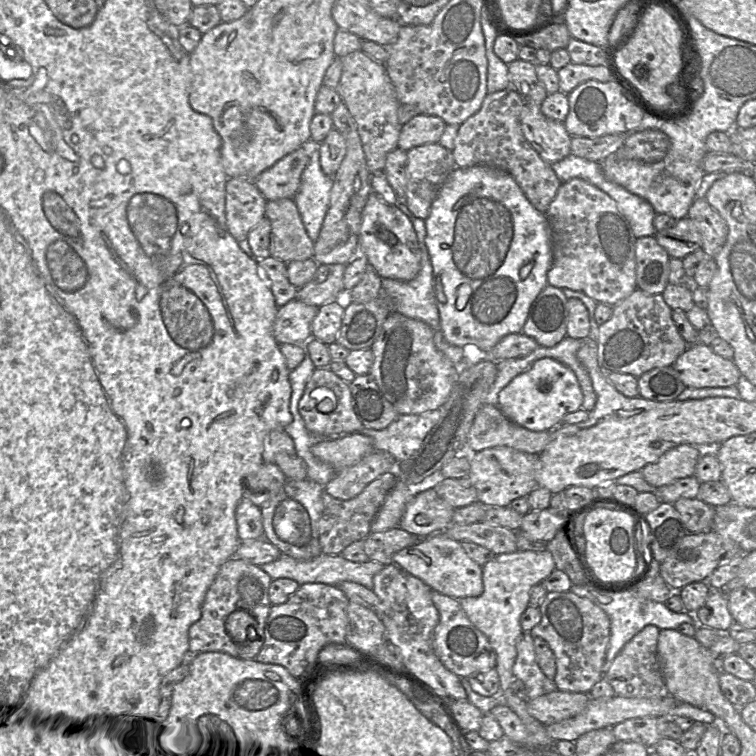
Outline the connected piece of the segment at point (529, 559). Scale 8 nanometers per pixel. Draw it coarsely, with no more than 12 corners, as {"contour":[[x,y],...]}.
{"contour":[[517,550],[482,566],[483,592],[460,598],[496,655],[500,698],[527,729],[554,741],[511,691],[521,615],[556,569],[551,552]]}

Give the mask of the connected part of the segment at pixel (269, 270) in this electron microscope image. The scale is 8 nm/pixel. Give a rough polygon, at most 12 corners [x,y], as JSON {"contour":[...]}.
{"contour":[[269,256],[258,265],[278,308],[296,299],[286,263]]}

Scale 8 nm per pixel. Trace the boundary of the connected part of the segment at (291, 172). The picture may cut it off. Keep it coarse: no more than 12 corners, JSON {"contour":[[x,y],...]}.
{"contour":[[300,147],[254,181],[267,201],[293,198],[309,163]]}

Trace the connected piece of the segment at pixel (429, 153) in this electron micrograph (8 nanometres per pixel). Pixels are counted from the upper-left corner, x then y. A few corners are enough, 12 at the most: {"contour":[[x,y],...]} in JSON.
{"contour":[[439,143],[407,151],[405,203],[425,220],[457,165]]}

